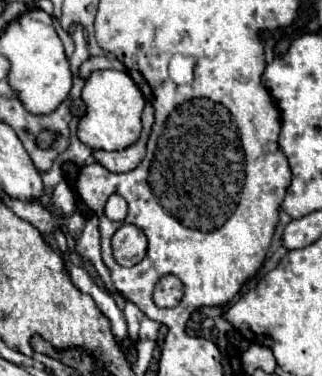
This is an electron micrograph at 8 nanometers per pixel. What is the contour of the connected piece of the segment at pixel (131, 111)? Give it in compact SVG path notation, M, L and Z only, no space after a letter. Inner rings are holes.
M97 70L87 78L81 98L87 106L87 114L79 122L81 142L93 148L95 144L93 134L97 134L97 150L109 150L109 152L123 150L133 142L137 142L137 138L141 136L141 112L145 100L129 74L117 70Z

